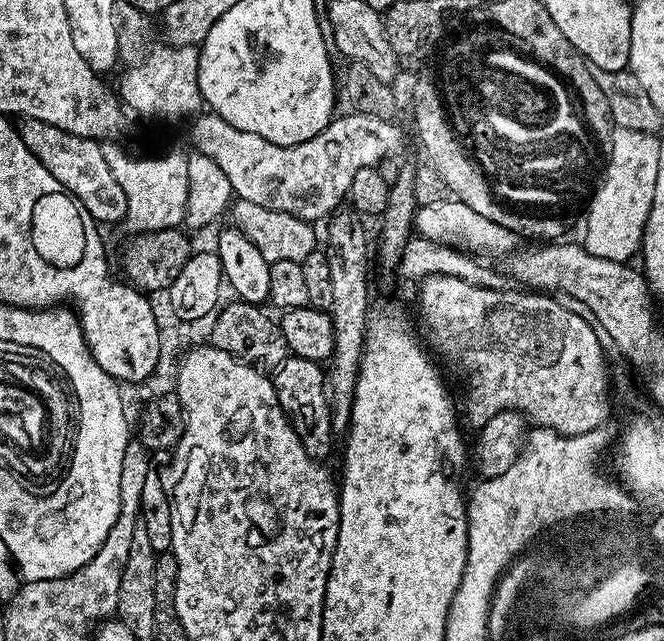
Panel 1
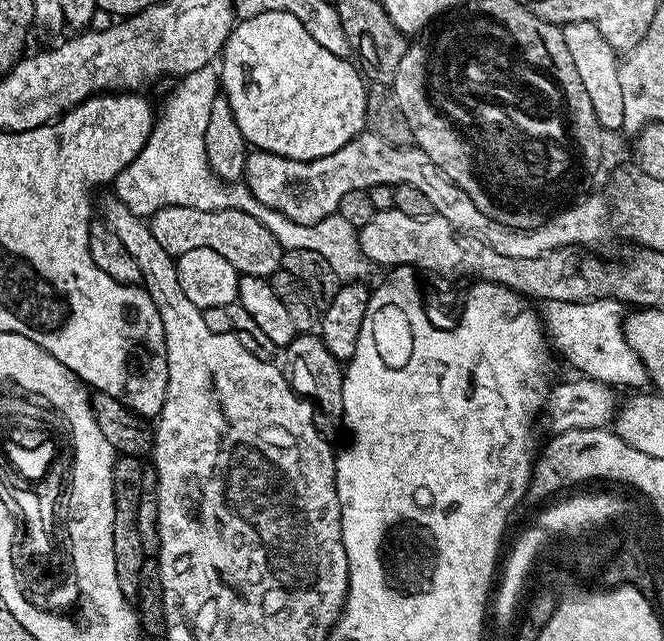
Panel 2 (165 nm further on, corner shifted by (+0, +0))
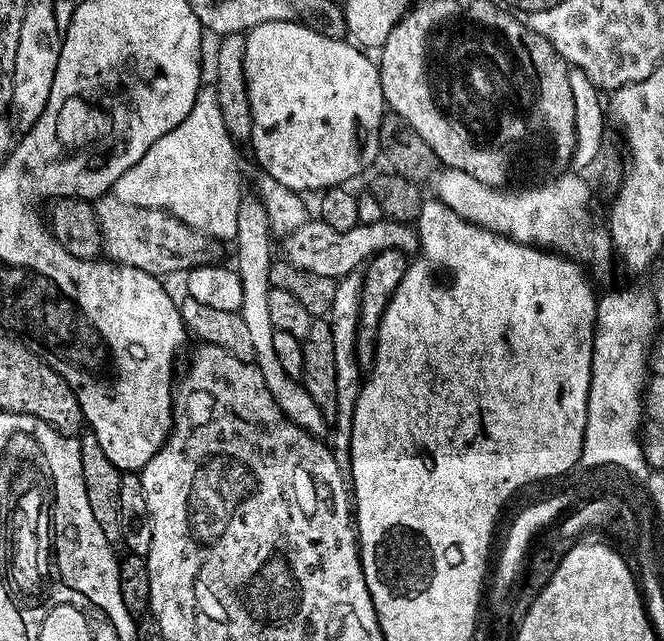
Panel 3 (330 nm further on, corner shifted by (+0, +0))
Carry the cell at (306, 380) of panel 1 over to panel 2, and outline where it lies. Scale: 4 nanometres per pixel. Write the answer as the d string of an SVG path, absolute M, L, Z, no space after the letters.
M297 334L283 349L284 364L282 371L288 378L289 384L295 390L297 396L307 400L312 405L312 417L314 426L326 438L332 438L337 431L341 431L344 422L344 407L342 406L342 386L344 385L344 373L341 361L326 350L323 340L316 334Z

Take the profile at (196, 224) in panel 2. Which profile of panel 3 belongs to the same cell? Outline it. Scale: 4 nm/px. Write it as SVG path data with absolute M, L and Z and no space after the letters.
M114 195L99 197L95 201L96 221L104 239L104 252L109 261L128 264L131 268L146 270L152 276L167 277L167 272L180 272L201 263L204 251L210 244L209 237L183 224L170 212L130 206Z

